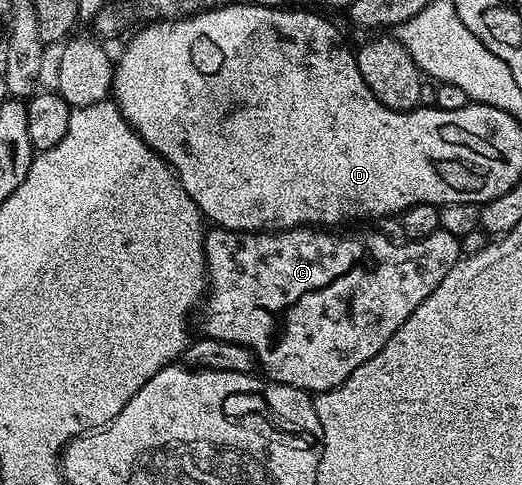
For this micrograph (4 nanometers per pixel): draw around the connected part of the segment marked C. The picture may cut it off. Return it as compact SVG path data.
M319 226L286 228L284 232L261 233L234 232L228 228L212 227L203 238L209 287L205 293L205 303L201 308L201 313L203 312L202 335L212 336L225 342L237 342L237 346L248 348L250 352L255 353L258 367L261 372L263 368L262 375L268 381L276 384L292 384L308 394L328 392L341 386L341 382L345 382L345 378L349 378L349 374L353 374L353 370L357 370L361 362L369 362L369 358L373 358L373 354L377 354L381 346L385 346L385 342L389 342L389 338L393 338L393 334L401 330L409 314L413 314L413 310L417 310L417 306L421 306L421 302L425 302L425 298L429 298L429 294L433 294L433 290L441 286L445 274L449 274L449 270L453 270L453 266L457 266L457 262L461 259L460 237L449 234L441 227L428 237L421 237L420 240L404 239L403 244L394 244L383 232L351 232L348 236L338 236L335 232L338 231L324 230Z

